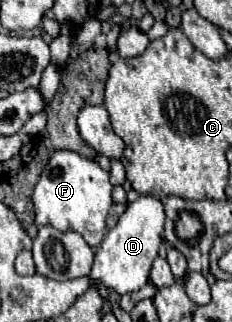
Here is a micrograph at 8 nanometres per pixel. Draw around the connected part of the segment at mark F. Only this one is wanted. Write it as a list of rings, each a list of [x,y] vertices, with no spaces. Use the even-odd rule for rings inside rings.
[[[56,151],[34,187],[32,201],[38,227],[52,225],[58,231],[78,231],[90,247],[98,247],[104,239],[106,217],[112,205],[110,175],[96,161],[80,157],[74,151]]]

